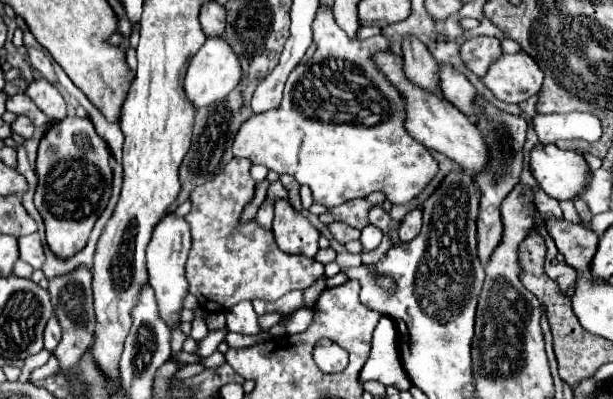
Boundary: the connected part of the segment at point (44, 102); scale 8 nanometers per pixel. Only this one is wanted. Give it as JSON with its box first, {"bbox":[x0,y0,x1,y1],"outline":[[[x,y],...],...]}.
{"bbox":[25,79,65,121],"outline":[[[33,79],[25,93],[35,101],[35,105],[51,119],[61,121],[65,117],[65,101],[55,85],[47,83],[45,79]]]}

